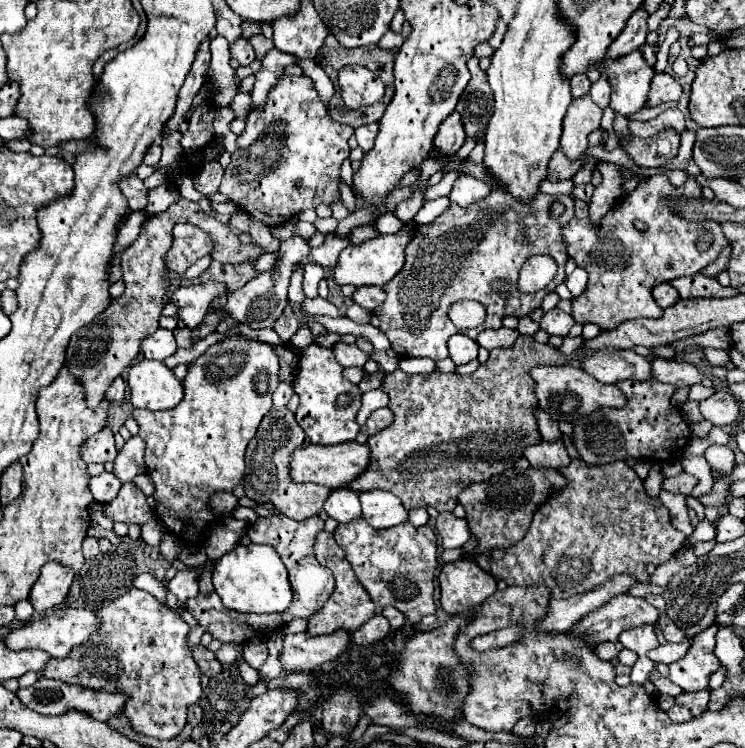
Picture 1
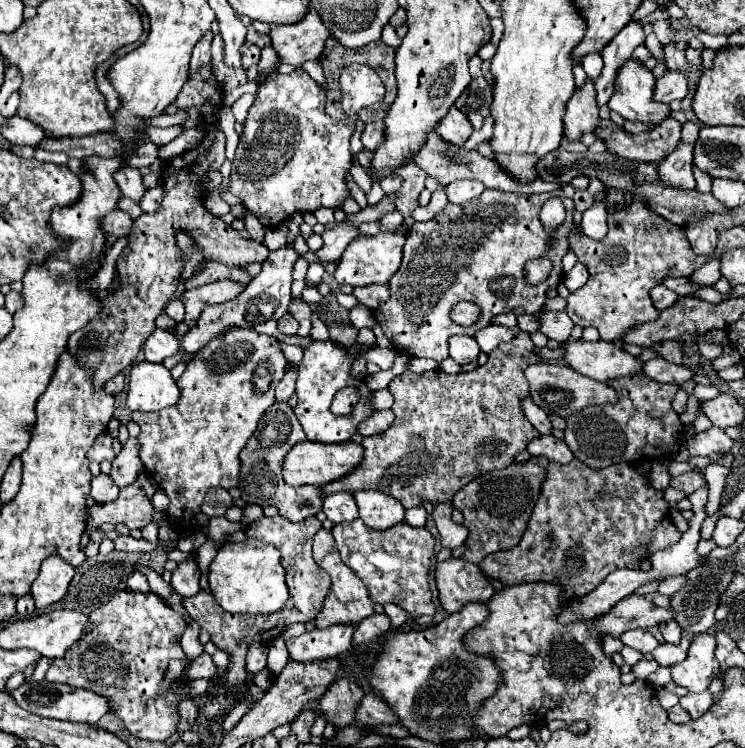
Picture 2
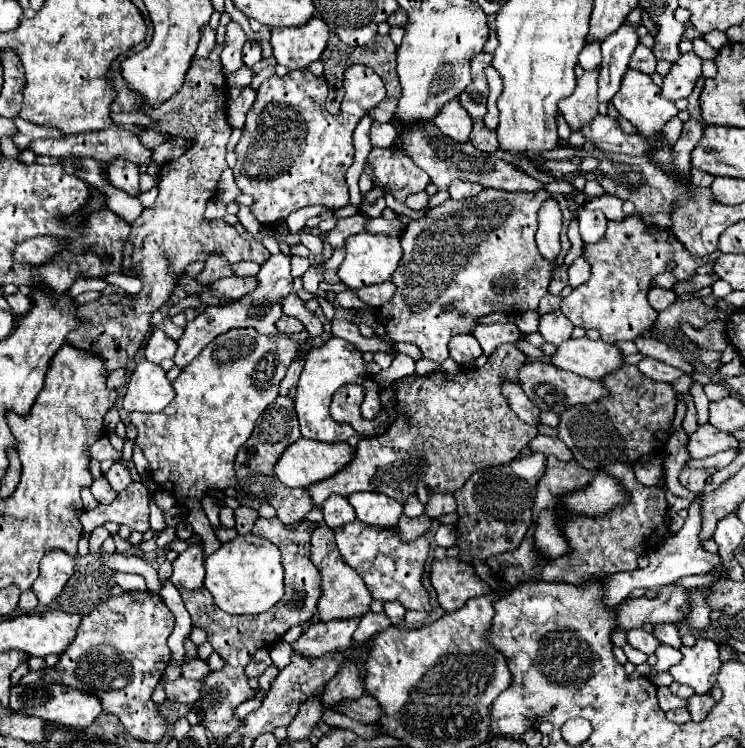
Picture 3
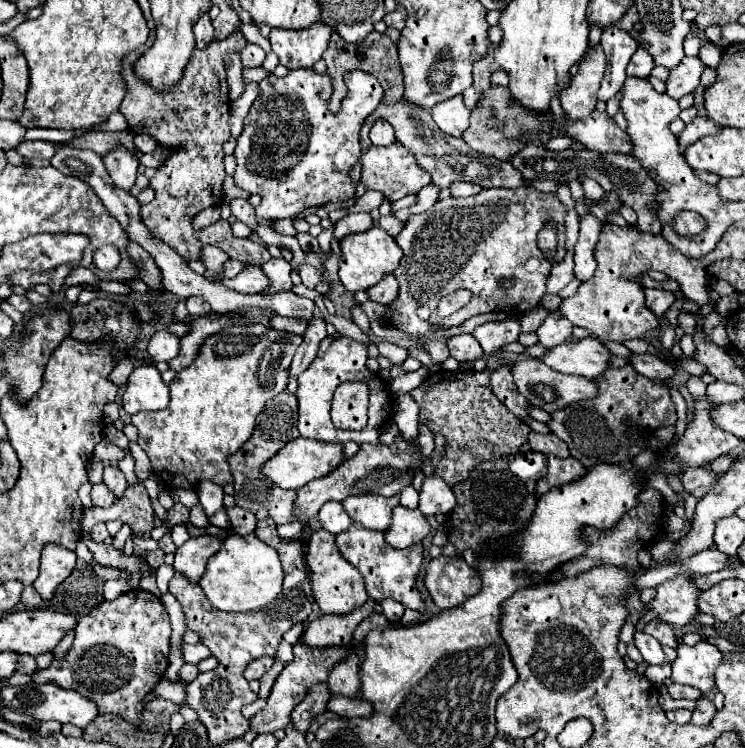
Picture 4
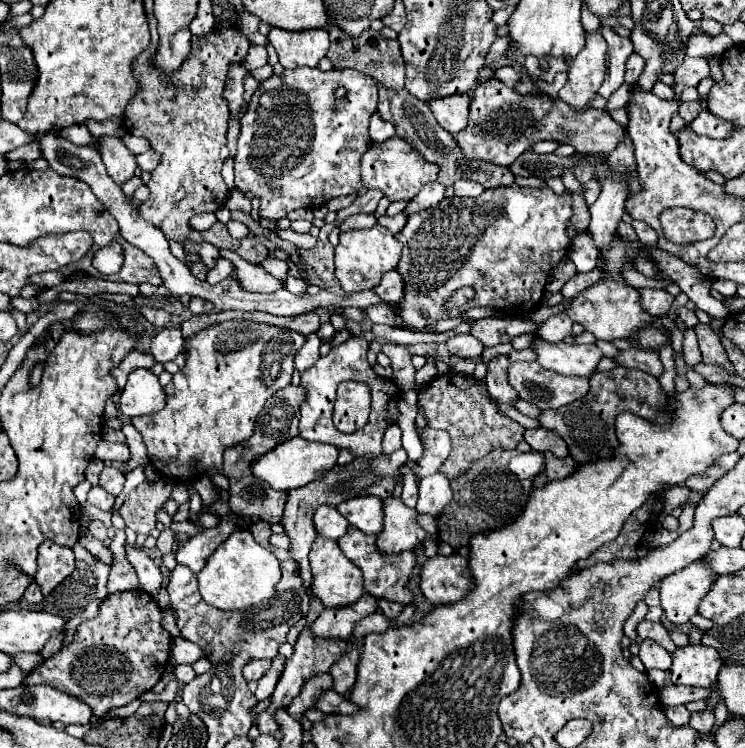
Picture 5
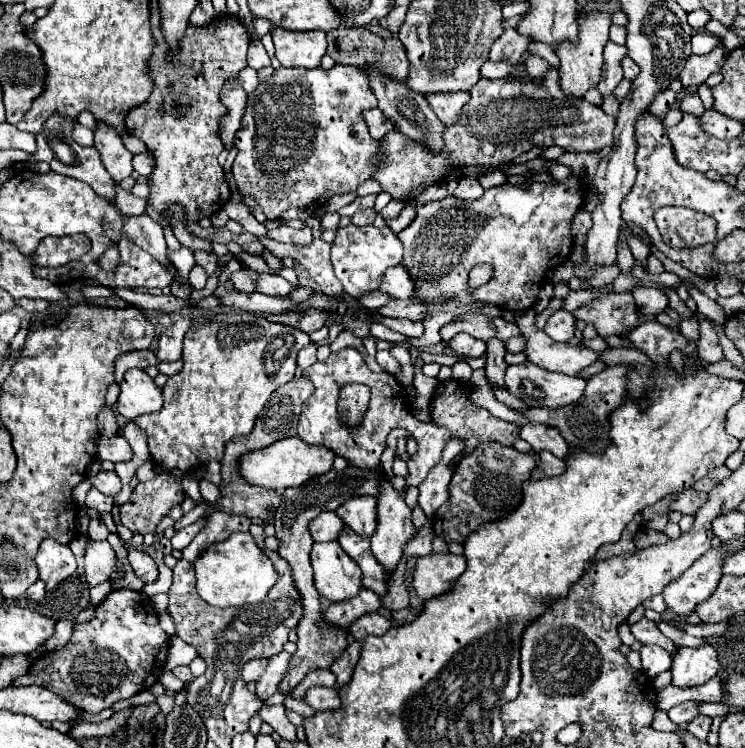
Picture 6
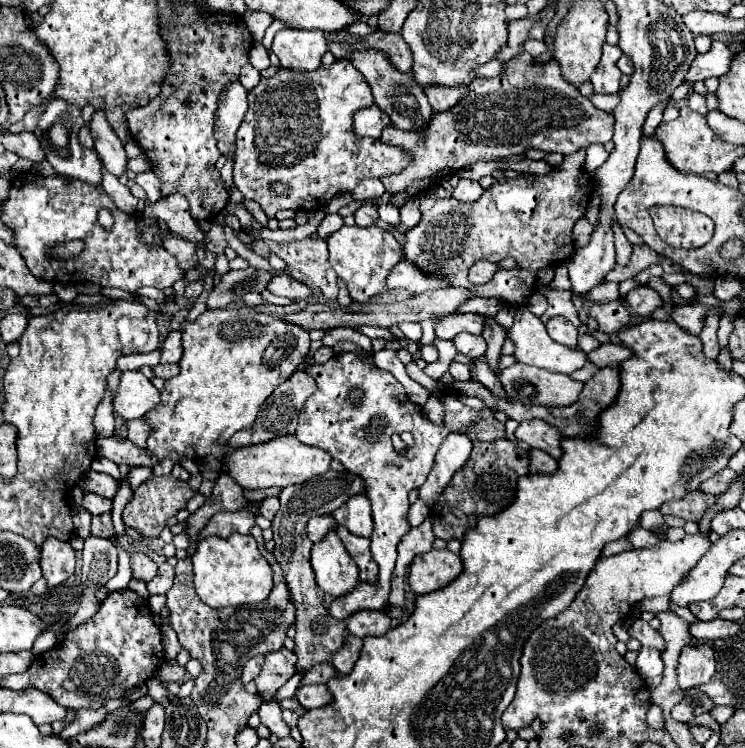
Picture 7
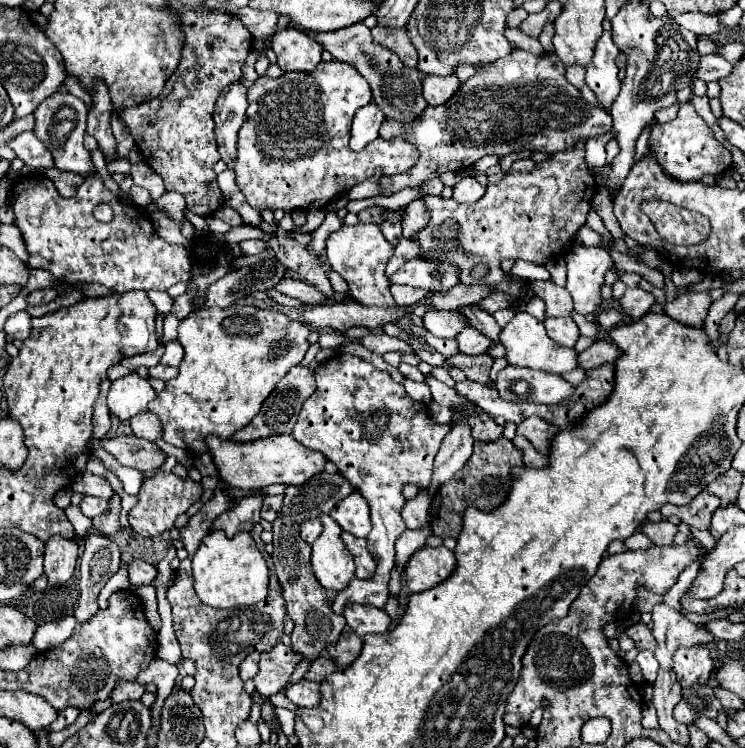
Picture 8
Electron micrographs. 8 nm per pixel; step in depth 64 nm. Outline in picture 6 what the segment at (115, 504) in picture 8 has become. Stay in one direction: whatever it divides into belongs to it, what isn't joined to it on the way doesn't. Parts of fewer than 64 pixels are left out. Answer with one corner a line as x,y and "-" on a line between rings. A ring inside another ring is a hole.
90,520
90,526
88,526
88,534
92,540
106,540
108,538
108,528
104,526
102,520

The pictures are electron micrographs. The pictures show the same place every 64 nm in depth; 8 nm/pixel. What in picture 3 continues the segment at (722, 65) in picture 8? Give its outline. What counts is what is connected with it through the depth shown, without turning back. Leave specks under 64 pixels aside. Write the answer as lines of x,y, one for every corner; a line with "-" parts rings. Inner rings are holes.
684,52
682,62
676,62
672,70
664,76
660,96
672,102
686,98
692,92
696,78
700,76
700,68
702,68
702,60
694,52

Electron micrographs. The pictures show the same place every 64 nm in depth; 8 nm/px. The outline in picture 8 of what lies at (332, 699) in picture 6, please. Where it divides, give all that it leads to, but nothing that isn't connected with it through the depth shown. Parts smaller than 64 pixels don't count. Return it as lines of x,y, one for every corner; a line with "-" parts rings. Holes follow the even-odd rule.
300,680
292,688
288,688
284,694
288,696
290,702
294,702
300,708
314,708
316,704
320,704
320,684
316,682

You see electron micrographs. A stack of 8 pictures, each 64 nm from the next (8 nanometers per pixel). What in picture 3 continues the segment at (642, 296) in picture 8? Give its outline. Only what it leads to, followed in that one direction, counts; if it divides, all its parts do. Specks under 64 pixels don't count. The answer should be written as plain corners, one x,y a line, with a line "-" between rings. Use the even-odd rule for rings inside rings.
652,286
650,292
648,292
648,302
652,304
652,308
656,312
662,312
664,308
668,308
670,304
674,304
676,300
676,292
674,290
666,290
666,288
660,288
660,286

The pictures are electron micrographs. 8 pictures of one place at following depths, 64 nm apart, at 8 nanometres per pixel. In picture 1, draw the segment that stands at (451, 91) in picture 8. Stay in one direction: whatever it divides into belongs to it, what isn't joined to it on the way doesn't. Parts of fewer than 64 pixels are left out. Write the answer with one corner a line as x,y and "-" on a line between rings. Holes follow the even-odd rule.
452,112
440,124
440,130
438,130
436,138
434,138
434,146
436,146
436,152
444,152
444,156
450,156
450,154
460,150
464,140
466,140
466,134
464,134
462,122
460,122
460,114

